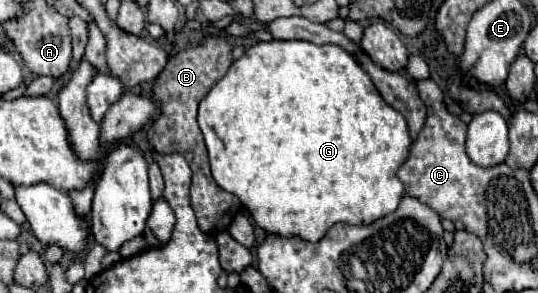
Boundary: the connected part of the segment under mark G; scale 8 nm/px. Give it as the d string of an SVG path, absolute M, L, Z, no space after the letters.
M270 41L256 43L246 53L232 63L228 73L208 91L208 95L200 101L198 107L198 125L204 133L204 141L210 155L210 167L214 181L228 193L236 195L244 207L248 207L252 219L266 233L280 237L302 237L310 243L318 243L332 225L348 223L348 225L366 225L374 223L380 217L392 213L400 199L404 197L404 185L396 177L396 171L406 161L410 151L410 133L406 129L406 119L394 111L374 87L370 75L356 63L356 59L336 45L314 45L310 41Z

